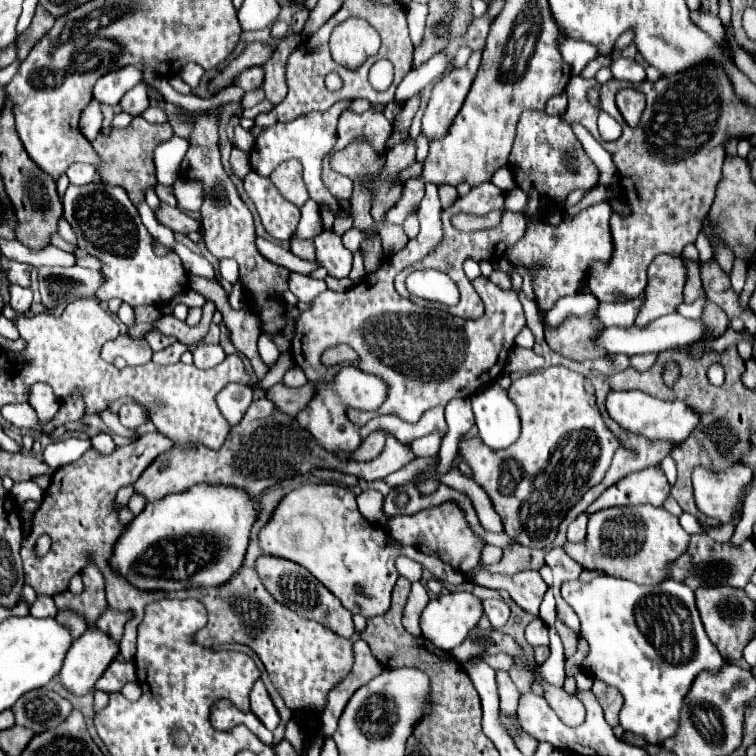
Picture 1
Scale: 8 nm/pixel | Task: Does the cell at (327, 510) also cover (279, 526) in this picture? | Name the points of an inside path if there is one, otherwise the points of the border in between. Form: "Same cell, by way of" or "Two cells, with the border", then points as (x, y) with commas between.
Same cell, by way of (300, 508)

